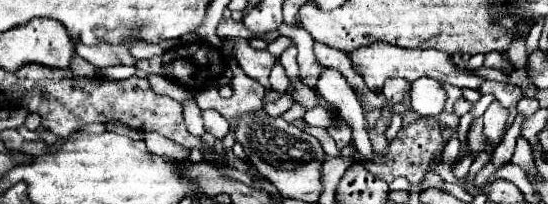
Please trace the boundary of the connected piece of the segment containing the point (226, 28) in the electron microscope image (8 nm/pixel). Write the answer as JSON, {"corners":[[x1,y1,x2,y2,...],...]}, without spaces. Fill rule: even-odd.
{"corners":[[232,18,227,20,221,19,216,33,220,38,240,37,250,40,254,37,252,32,244,26,243,22,236,22]]}

